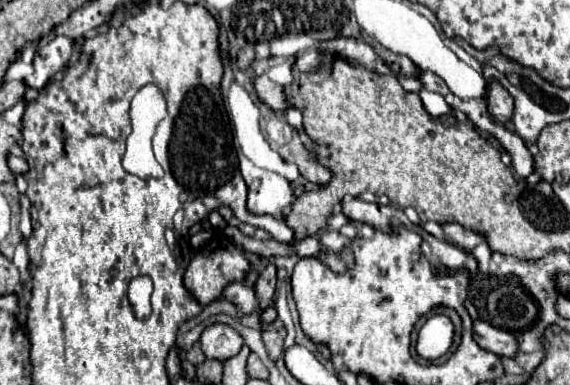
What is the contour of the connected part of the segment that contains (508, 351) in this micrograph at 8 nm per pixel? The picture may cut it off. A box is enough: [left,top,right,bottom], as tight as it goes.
[473,320,517,356]

